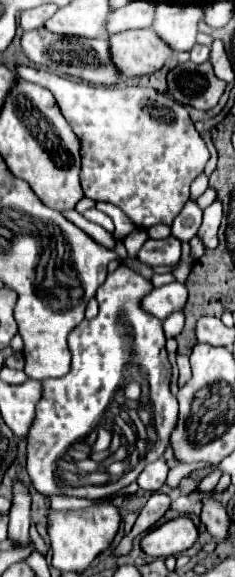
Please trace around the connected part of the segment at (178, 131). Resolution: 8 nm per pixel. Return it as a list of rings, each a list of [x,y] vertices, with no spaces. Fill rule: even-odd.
[[[17,64],[17,76],[25,82],[39,84],[53,92],[63,116],[69,120],[73,132],[81,138],[81,186],[87,198],[119,206],[137,228],[147,230],[153,224],[171,224],[189,200],[191,182],[203,172],[209,150],[195,130],[185,106],[169,100],[153,88],[139,86],[89,86],[73,82],[47,70]]]

